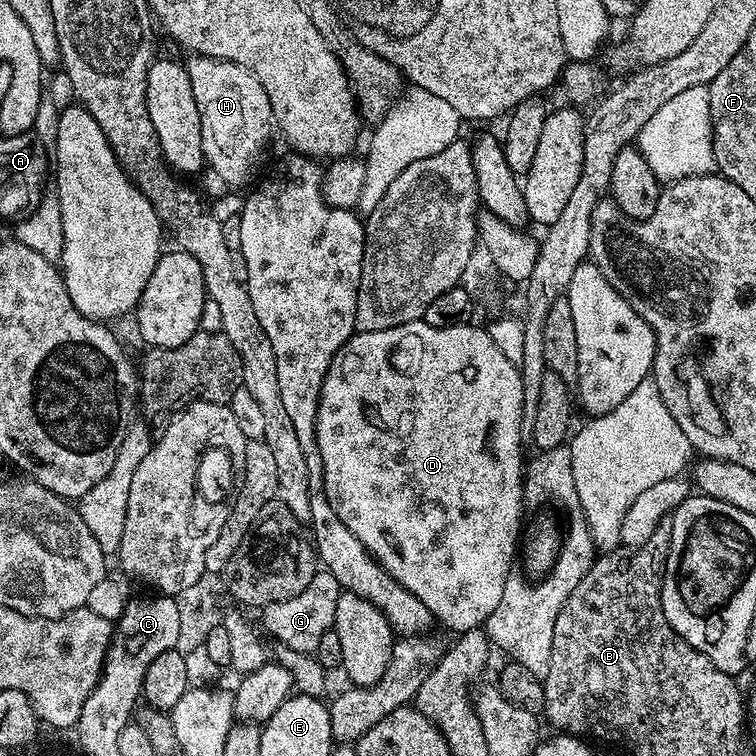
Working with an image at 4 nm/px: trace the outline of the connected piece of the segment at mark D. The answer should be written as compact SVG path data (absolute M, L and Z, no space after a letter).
M415 320L390 330L356 332L338 350L324 375L318 418L316 419L316 441L318 454L322 454L324 471L323 495L334 506L334 514L354 533L354 538L366 546L371 556L387 570L395 580L414 598L418 598L430 610L437 625L445 624L452 634L468 632L471 628L487 625L490 614L494 614L502 589L510 574L508 555L516 542L516 527L520 524L520 508L524 498L524 469L526 455L520 449L520 431L525 431L524 387L517 365L510 362L494 346L487 327L475 328L475 323L455 324L439 328L430 326L424 320Z

